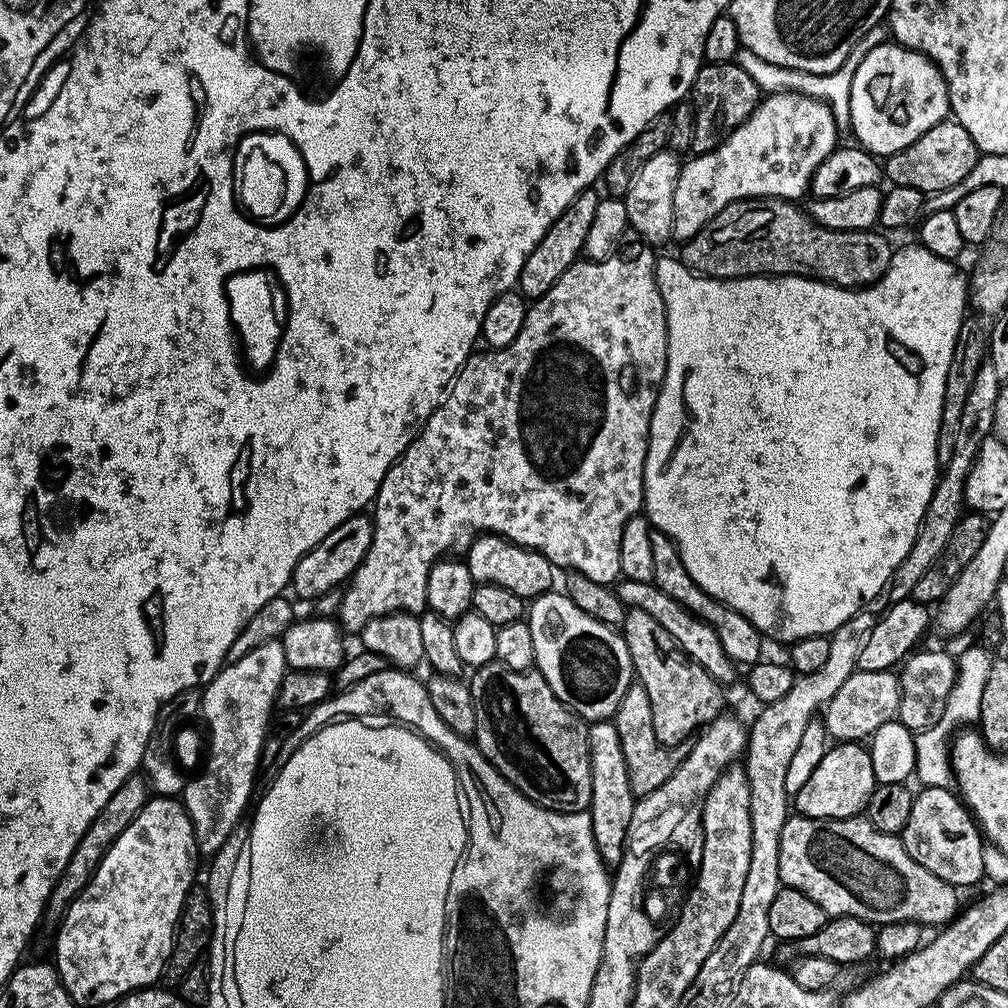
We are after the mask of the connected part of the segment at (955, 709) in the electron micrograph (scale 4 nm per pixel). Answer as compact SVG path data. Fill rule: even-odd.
M973 646L966 650L965 653L962 653L958 657L954 690L950 690L950 698L946 702L946 710L942 710L942 718L938 718L938 722L934 722L934 726L915 733L916 770L914 776L915 779L921 780L919 783L923 787L953 787L954 777L949 757L946 755L946 749L949 747L950 737L953 733L963 729L965 726L975 725L979 721L980 711L982 710L982 690L986 687L986 678L990 674L990 666L993 659L993 653L990 654L986 649L979 648L979 646Z

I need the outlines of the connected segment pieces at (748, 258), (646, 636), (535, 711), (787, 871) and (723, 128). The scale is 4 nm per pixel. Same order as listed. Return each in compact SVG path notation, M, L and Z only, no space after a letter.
M753 198L746 206L739 203L726 206L713 220L706 222L694 238L683 241L679 259L687 268L701 276L715 276L718 280L735 280L742 276L811 276L814 280L825 280L840 288L863 288L876 283L886 274L892 261L894 245L880 230L866 232L843 232L826 230L813 222L803 207L791 200L779 198Z
M628 609L622 635L630 650L635 679L643 684L650 698L650 714L654 718L654 734L660 744L683 744L693 734L712 723L725 711L722 686L698 662L681 650L643 610Z
M493 662L483 664L471 675L470 687L476 707L474 743L484 755L485 761L491 764L525 801L539 804L541 809L550 812L587 812L592 797L588 724L559 700L540 672L510 670L510 666Z
M799 814L789 815L786 826L782 826L782 842L778 842L778 874L783 887L802 890L802 894L818 902L830 918L853 916L873 926L901 924L904 920L921 926L944 926L955 920L962 908L956 897L957 889L942 882L938 874L930 874L926 866L914 862L899 835L879 832L868 819L860 816L845 820L815 820Z
M733 62L730 64L700 65L698 74L692 83L690 103L694 110L694 142L692 152L699 154L709 152L723 141L729 132L732 132L756 109L762 99L760 87L742 70L740 65Z

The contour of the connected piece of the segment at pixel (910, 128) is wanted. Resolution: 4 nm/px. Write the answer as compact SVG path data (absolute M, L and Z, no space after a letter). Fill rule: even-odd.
M885 42L874 46L862 58L858 70L854 70L854 78L850 86L850 118L848 124L856 135L855 143L865 148L877 158L887 158L898 150L910 146L914 138L922 138L930 126L938 126L938 122L949 119L948 87L936 63L928 60L922 53L902 47L895 42Z

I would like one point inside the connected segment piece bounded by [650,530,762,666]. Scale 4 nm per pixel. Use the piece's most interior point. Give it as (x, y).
(740, 638)

